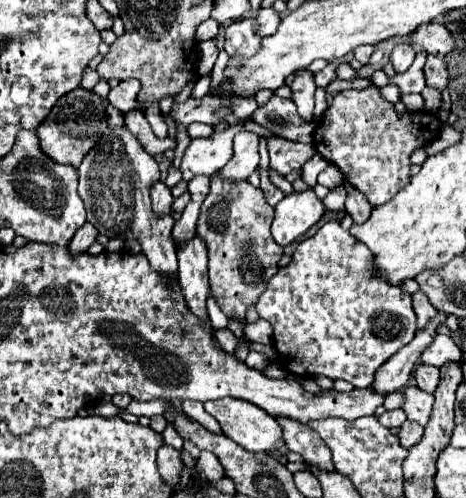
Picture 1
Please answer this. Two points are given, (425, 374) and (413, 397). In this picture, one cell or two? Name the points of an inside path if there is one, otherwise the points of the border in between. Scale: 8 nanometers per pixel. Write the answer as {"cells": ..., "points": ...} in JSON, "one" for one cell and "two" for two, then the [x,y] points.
{"cells":"two","points":[[417,386],[420,389],[422,389],[422,391],[425,391],[426,393],[429,393],[430,395],[434,396]]}

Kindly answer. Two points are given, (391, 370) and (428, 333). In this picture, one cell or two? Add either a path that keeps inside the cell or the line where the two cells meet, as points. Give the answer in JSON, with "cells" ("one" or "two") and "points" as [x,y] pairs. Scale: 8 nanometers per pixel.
{"cells":"one","points":[[407,352]]}

